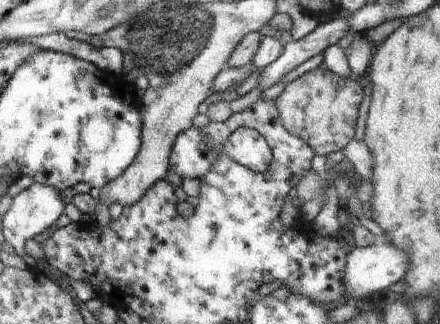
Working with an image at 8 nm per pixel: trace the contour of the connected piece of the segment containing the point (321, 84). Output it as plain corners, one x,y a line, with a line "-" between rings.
322,66
290,82
275,100
282,125
310,146
314,155
329,155
346,148
354,139
358,114
366,102
356,77
344,79

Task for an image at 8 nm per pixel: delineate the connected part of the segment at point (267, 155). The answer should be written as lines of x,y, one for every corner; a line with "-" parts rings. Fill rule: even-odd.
239,127
223,143
221,154
256,173
266,173
272,161
270,146
254,128

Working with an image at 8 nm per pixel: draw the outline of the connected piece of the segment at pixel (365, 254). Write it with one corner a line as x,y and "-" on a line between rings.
379,240
368,247
354,247
346,258
343,272
343,288
349,295
350,302
370,298
375,293
398,287
400,278
408,270
408,258
400,250
394,250
390,244

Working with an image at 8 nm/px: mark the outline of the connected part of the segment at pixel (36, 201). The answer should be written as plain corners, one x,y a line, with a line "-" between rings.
33,183
11,200
8,211
2,216
2,229
6,242
12,246
16,254
23,256
25,243
55,224
64,210
65,203
60,199
58,191
41,183

